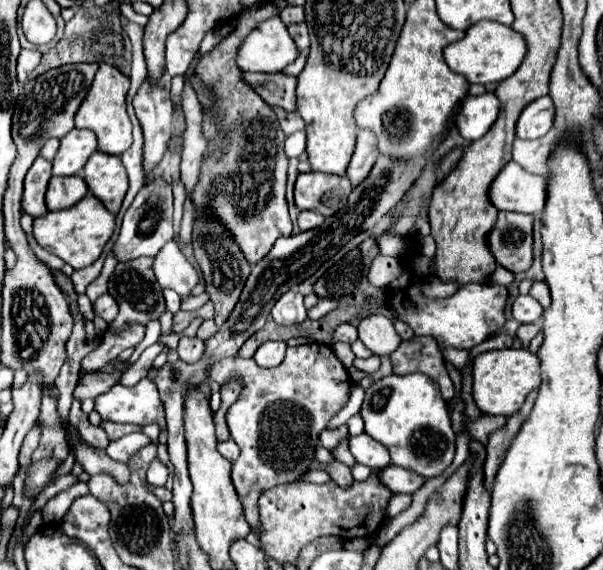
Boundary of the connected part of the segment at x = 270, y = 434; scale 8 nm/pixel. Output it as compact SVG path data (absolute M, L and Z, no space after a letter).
M311 342L287 348L285 360L271 370L257 366L255 360L243 360L239 356L223 358L207 368L207 378L221 386L229 380L241 382L239 398L227 410L231 438L241 448L239 458L233 462L231 478L245 518L255 530L259 528L257 500L261 492L277 484L297 482L299 476L309 470L319 432L349 398L349 374L337 360L333 348Z

